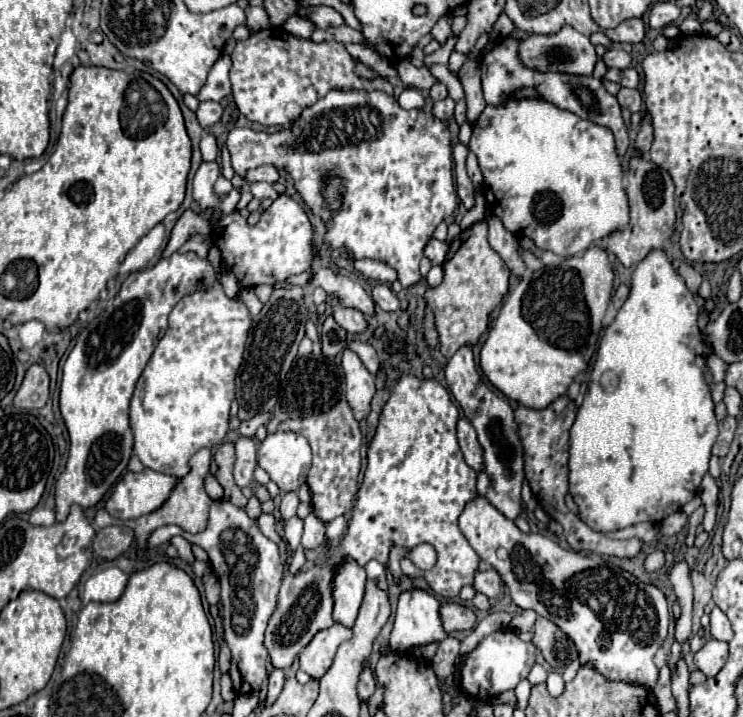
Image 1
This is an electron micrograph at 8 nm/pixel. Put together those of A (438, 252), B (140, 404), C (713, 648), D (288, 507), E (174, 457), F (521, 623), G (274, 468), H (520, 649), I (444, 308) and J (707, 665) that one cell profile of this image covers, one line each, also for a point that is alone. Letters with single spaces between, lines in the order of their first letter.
A
B E
C J
D
F
G
H
I

